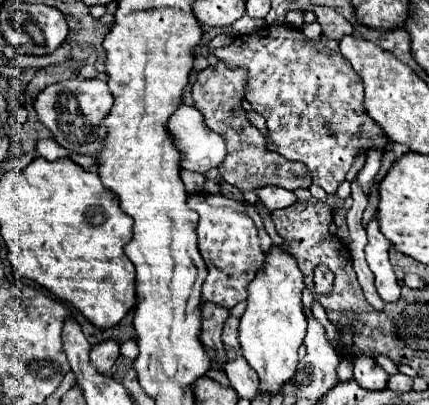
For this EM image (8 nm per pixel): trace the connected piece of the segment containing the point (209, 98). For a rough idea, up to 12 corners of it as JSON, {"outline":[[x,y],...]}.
{"outline":[[223,61],[191,97],[227,141],[221,177],[241,191],[309,187],[303,163],[269,151],[251,125],[247,69]]}

